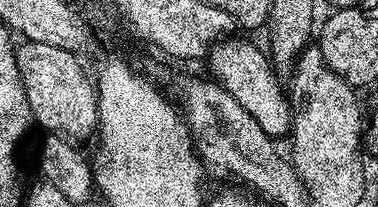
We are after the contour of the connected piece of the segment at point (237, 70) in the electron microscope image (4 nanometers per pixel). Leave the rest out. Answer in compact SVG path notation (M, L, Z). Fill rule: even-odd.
M226 38L210 48L207 63L213 71L212 79L225 87L227 94L231 94L231 98L235 98L235 102L239 102L239 106L243 106L243 110L247 110L247 114L263 126L267 135L280 138L291 128L290 99L286 89L277 81L278 73L268 55L262 49L260 52L255 45L237 39Z

